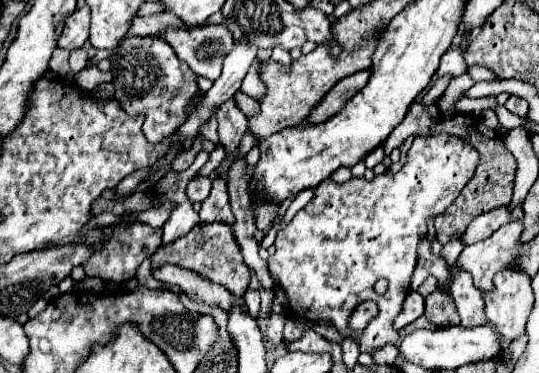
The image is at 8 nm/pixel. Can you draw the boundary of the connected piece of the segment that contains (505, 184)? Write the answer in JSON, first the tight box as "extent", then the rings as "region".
{"extent":[436,117,516,245],"region":[[[474,117],[474,125],[472,125],[472,121],[466,123],[466,119],[464,119],[460,137],[464,141],[470,141],[474,145],[474,149],[480,155],[480,163],[476,167],[474,177],[470,179],[470,183],[466,183],[466,187],[456,197],[456,201],[452,203],[452,207],[448,207],[442,217],[438,217],[436,237],[438,237],[438,241],[442,245],[446,245],[452,239],[460,237],[466,231],[466,227],[470,225],[470,221],[474,217],[478,217],[480,213],[486,213],[486,211],[490,211],[494,207],[500,207],[500,205],[506,205],[506,203],[512,201],[512,187],[514,187],[514,177],[516,177],[516,159],[504,147],[502,139],[498,139],[498,133],[494,129],[486,127],[480,117]]]}

